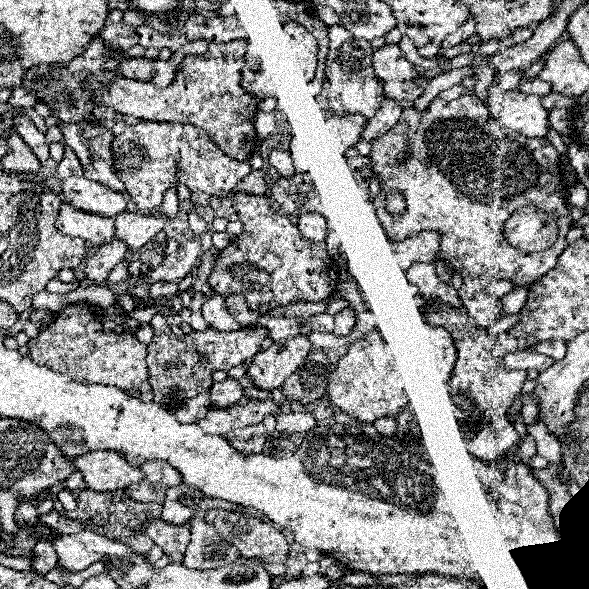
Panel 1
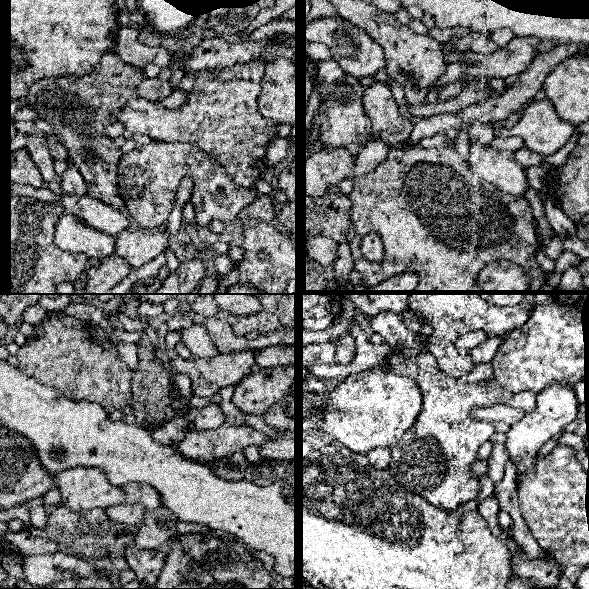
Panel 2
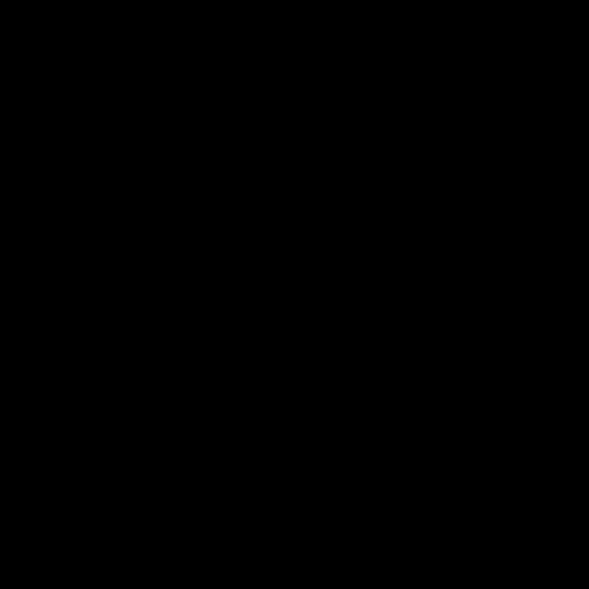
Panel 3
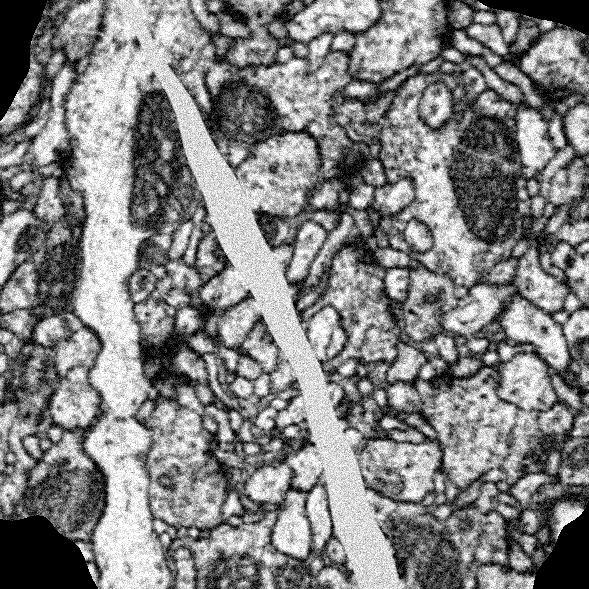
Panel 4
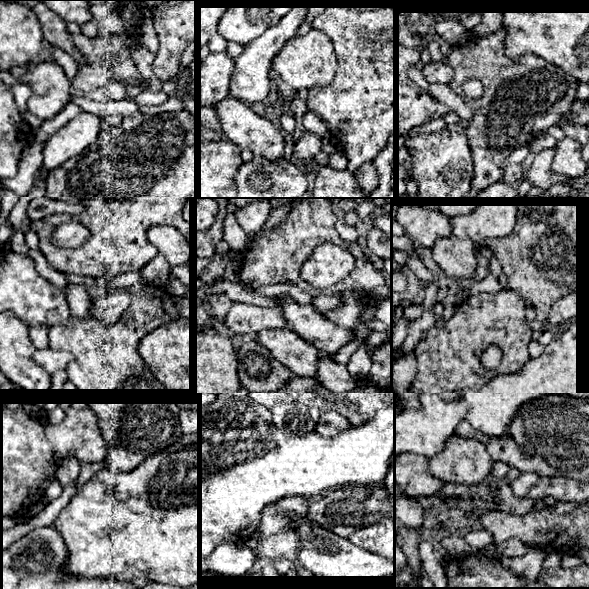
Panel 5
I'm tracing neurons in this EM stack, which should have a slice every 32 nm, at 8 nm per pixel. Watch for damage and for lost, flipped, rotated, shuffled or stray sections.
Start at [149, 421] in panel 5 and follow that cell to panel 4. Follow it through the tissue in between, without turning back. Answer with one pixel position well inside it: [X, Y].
[252, 105]

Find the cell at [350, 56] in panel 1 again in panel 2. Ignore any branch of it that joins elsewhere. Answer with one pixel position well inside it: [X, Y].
[342, 123]

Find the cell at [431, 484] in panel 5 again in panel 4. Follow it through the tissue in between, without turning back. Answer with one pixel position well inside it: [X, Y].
[82, 348]

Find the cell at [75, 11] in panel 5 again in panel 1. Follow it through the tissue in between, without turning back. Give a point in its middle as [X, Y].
[496, 19]

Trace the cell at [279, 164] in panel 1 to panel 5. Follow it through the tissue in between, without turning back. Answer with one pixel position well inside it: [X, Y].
[310, 145]

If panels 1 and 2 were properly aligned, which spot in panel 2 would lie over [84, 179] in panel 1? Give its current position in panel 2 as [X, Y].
[87, 197]

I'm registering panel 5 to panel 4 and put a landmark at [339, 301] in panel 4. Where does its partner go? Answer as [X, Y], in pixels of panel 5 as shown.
[292, 267]

